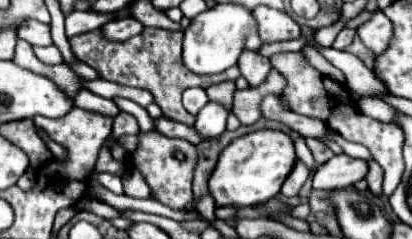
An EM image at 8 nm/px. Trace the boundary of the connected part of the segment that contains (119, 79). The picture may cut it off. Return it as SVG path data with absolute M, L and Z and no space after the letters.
M144 27L144 31L126 43L110 43L108 39L102 39L100 29L82 33L70 39L74 55L84 61L86 65L94 67L102 79L114 81L120 85L128 87L140 87L148 89L154 95L154 103L160 105L164 117L170 117L174 121L194 125L194 115L190 115L182 107L182 91L188 87L210 87L228 79L240 77L238 67L230 67L230 71L224 71L222 75L194 75L192 71L186 71L182 67L182 31L166 31L166 29L156 29L156 27Z

